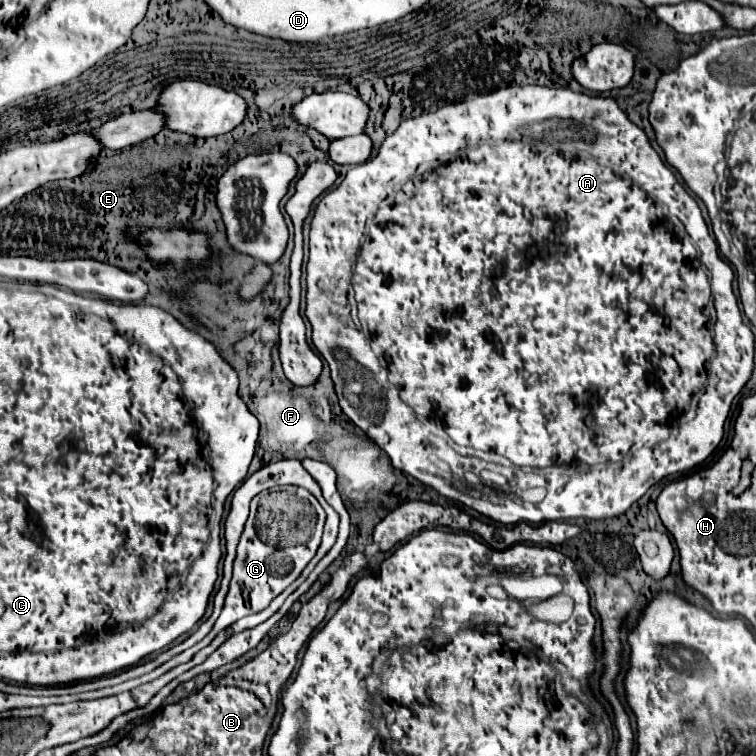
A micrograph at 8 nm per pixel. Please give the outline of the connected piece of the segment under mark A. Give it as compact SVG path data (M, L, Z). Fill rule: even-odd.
M535 84L535 85L525 85L525 86L519 86L519 85L512 85L512 86L507 86L507 87L506 87L506 88L499 88L499 90L497 90L497 92L489 92L489 94L485 94L485 96L473 96L473 98L465 98L465 100L460 100L460 101L457 101L457 102L451 102L451 104L445 104L445 106L441 106L441 108L437 108L437 110L433 110L433 112L427 112L427 114L421 114L421 116L417 116L417 118L409 118L409 120L405 120L405 122L403 122L403 124L401 124L401 126L399 126L399 128L397 128L397 130L395 130L395 132L393 132L393 134L391 134L391 136L387 136L387 138L385 138L385 140L383 140L383 144L381 144L381 148L379 148L379 152L377 152L377 156L373 156L373 158L371 158L371 160L367 160L367 162L363 162L363 164L361 164L361 166L353 166L353 168L351 168L351 170L349 170L349 172L347 172L347 176L345 176L345 180L343 180L343 182L341 182L341 184L339 184L339 186L337 186L337 188L335 188L335 190L331 190L331 192L329 192L329 194L325 194L325 196L323 196L323 198L321 198L321 200L319 200L319 204L317 204L317 208L315 208L315 214L313 214L313 220L311 220L311 232L309 232L309 248L311 248L311 250L309 250L309 262L307 262L307 310L305 310L305 314L307 314L307 318L309 318L309 322L311 322L311 326L313 326L313 344L315 344L315 348L317 348L317 350L319 350L319 352L321 352L321 356L323 356L323 358L325 358L325 360L327 360L327 362L329 362L329 366L331 366L331 378L333 378L333 382L335 382L335 392L337 392L337 398L339 398L339 404L341 404L341 408L343 408L343 412L345 412L345 414L347 414L347 416L349 416L349 418L351 418L351 422L353 422L353 424L357 424L357 426L359 426L359 428L361 428L361 430L365 430L365 432L367 432L367 434L369 434L369 438L371 438L371 440L375 440L375 444L377 444L377 446L379 446L379 448L381 448L381 450L385 450L385 452L387 452L387 456L389 456L389 458L391 458L391 464L393 464L393 466L395 466L395 468L397 468L397 470L403 470L403 472L407 472L407 474L411 474L411 476L413 476L413 478L417 478L417 480L419 480L419 482L423 482L423 484L425 484L425 486L431 486L431 488L435 488L435 490L437 490L437 492L439 492L439 494L441 494L441 496L445 496L445 498L449 498L449 500L455 500L455 502L461 502L461 504L465 504L465 506L469 506L469 508L473 508L473 510L477 510L477 512L481 512L481 514L485 514L485 516L487 516L487 518L491 518L491 520L495 520L495 522L501 522L501 524L517 524L517 522L529 522L529 524L541 524L541 522L553 522L553 520L569 520L569 518L591 518L591 520L599 520L599 518L611 518L611 516L617 516L617 514L623 514L623 512L627 512L627 510L629 510L629 508L631 508L631 504L633 504L633 502L637 502L637 500L639 500L639 498L641 498L641 496L643 496L643 494L645 494L645 492L647 492L647 490L649 490L649 488L651 488L651 486L653 486L653 484L657 484L657 482L659 482L659 480L662 480L662 479L663 479L663 478L665 478L665 477L669 477L669 476L673 476L673 475L676 475L676 474L679 474L679 473L684 473L684 472L688 472L688 471L690 471L690 470L692 470L692 469L693 469L693 466L697 466L697 464L701 464L701 462L703 462L703 460L705 460L705 458L707 458L707 456L709 456L709 454L711 454L711 452L713 452L713 450L715 450L715 448L717 448L717 446L719 446L719 442L721 442L721 438L723 438L723 432L725 432L725 428L723 428L723 426L725 426L725 420L727 420L727 416L729 416L729 410L731 410L731 402L733 402L733 398L735 398L735 396L737 396L737 394L739 394L739 392L741 392L741 388L743 388L743 386L745 386L745 384L747 384L747 380L749 380L749 378L751 378L751 370L753 370L753 332L751 332L751 328L749 328L749 326L745 326L745 324L743 324L743 320L741 320L741 312L739 312L739 306L737 306L737 298L735 298L735 294L733 294L733 268L731 268L731 264L729 264L729 262L725 262L725 260L723 260L723 258L721 258L721 254L719 254L719 250L717 250L717 244L715 244L715 240L713 240L713 238L711 238L711 236L709 236L709 228L707 228L707 224L705 224L705 220L703 220L703 216L701 216L701 210L699 210L699 206L697 206L697 202L695 202L695 200L693 200L693 198L691 198L691 196L689 196L689 194L687 194L687 190L685 190L685 188L683 188L683 186L681 186L681 184L679 184L679 180L677 180L677 178L675 178L675 174L673 174L673 172L671 172L671 170L669 170L669 168L667 168L667 166L665 166L665 162L663 162L663 160L661 160L661 156L659 156L659 154L657 154L657 150L655 150L655 148L653 148L653 146L651 146L651 142L649 142L649 138L647 138L647 134L645 134L645 132L643 132L643 130L641 130L641 128L639 128L639 126L637 126L637 124L633 124L633 122L631 122L631 120L629 120L629 116L627 116L627 114L625 114L625 112L623 112L623 110L621 110L621 108L619 108L619 106L618 106L618 104L617 104L617 102L616 102L616 101L615 101L615 100L614 100L614 99L613 99L613 98L611 98L611 96L607 96L607 98L603 98L603 96L589 96L589 94L581 94L581 92L571 92L571 90L569 90L569 88L568 88L568 87L547 87L547 86L541 86L541 85L538 85L538 84ZM709 294L713 294L713 306L715 306L715 312L717 312L717 322L715 322L715 326L713 326L713 336L709 336L709 310L707 310L707 302L709 302ZM713 344L715 344L715 360L714 360L714 361L713 361L713 363L712 363L712 364L714 364L714 367L713 367L713 366L711 366L711 376L709 376L709 364L711 364L711 358L713 358ZM703 388L705 388L705 392L703 392L703 394L705 394L705 396L709 396L709 392L711 392L711 388L715 388L715 394L711 394L711 398L713 398L713 400L707 400L707 402L699 402L699 406L697 406L697 407L696 407L696 406L695 406L695 405L696 405L696 403L698 403L698 401L699 401L699 397L700 397L700 396L695 396L695 394L697 394L697 392L701 392L701 390L703 390ZM407 406L409 406L409 408L413 408L413 410L409 410L409 412L405 412L405 408L407 408ZM458 464L461 464L461 465L463 465L463 466L466 466L466 465L467 465L467 466L470 466L470 470L471 470L471 471L473 471L473 472L474 472L474 473L475 473L475 474L476 474L476 475L479 475L479 474L480 474L480 472L481 472L481 471L482 471L482 470L484 470L484 469L487 469L487 470L491 470L491 471L494 471L494 472L495 472L495 473L499 473L499 474L500 474L500 475L503 475L503 476L504 476L504 477L505 477L505 478L506 478L506 479L507 479L507 480L508 480L508 481L509 481L509 482L512 482L512 481L514 481L514 480L515 480L515 481L519 481L519 483L521 483L521 485L522 485L522 484L525 484L525 485L524 485L524 486L525 486L525 487L528 487L528 485L529 485L529 483L528 483L528 481L529 481L529 475L528 475L528 474L525 474L525 466L529 466L529 468L535 468L535 470L533 470L533 472L535 472L535 474L537 474L537 476L535 476L535 477L534 477L534 478L535 478L535 480L537 480L537 482L535 482L535 481L534 481L534 482L530 482L530 483L531 483L531 484L537 484L537 486L543 486L543 488L545 488L545 490L547 490L547 492L545 492L545 498L543 498L543 500L541 500L541 502L529 502L529 500L525 500L525 498L523 498L523 496L521 496L521 488L479 488L479 480L473 480L473 482L471 482L471 480L467 480L467 468L457 468L457 465L458 465Z

